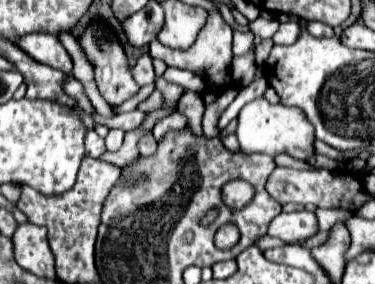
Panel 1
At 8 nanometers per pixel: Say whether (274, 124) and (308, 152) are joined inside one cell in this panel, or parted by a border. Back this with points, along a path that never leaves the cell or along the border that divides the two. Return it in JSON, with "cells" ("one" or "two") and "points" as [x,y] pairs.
{"cells":"one","points":[[296,140]]}

